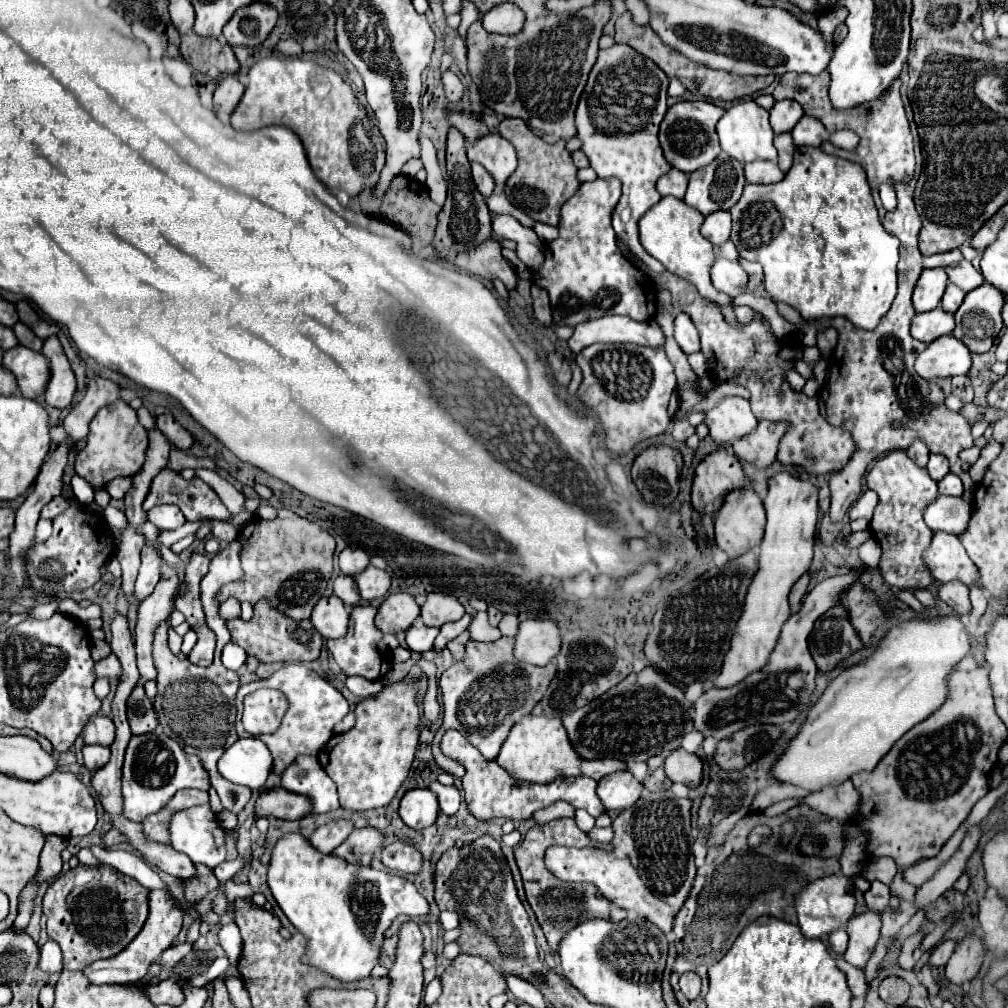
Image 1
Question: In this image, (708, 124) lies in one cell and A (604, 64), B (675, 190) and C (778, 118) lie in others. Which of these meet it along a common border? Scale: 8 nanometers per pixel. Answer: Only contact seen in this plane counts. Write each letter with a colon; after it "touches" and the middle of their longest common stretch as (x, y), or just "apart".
A: touches (659, 141)
B: touches (680, 170)
C: apart

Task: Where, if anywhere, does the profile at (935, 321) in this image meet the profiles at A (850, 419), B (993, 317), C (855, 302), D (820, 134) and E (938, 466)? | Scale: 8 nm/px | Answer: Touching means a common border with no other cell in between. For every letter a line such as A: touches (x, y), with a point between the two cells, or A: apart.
A: touches (912, 334)
B: touches (954, 324)
C: apart
D: apart
E: apart

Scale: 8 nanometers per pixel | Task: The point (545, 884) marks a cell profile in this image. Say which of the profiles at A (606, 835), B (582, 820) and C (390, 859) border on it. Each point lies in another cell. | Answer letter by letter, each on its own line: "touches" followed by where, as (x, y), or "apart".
A: touches (596, 840)
B: touches (579, 827)
C: apart

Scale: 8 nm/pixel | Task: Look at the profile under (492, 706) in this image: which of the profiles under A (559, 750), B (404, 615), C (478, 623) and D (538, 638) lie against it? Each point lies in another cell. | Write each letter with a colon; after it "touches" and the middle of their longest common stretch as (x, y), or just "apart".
A: touches (509, 733)
B: apart
C: touches (485, 641)
D: touches (525, 661)

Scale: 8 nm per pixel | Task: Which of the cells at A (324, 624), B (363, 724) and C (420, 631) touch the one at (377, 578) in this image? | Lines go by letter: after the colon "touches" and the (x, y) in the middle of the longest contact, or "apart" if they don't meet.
A: apart
B: apart
C: apart

